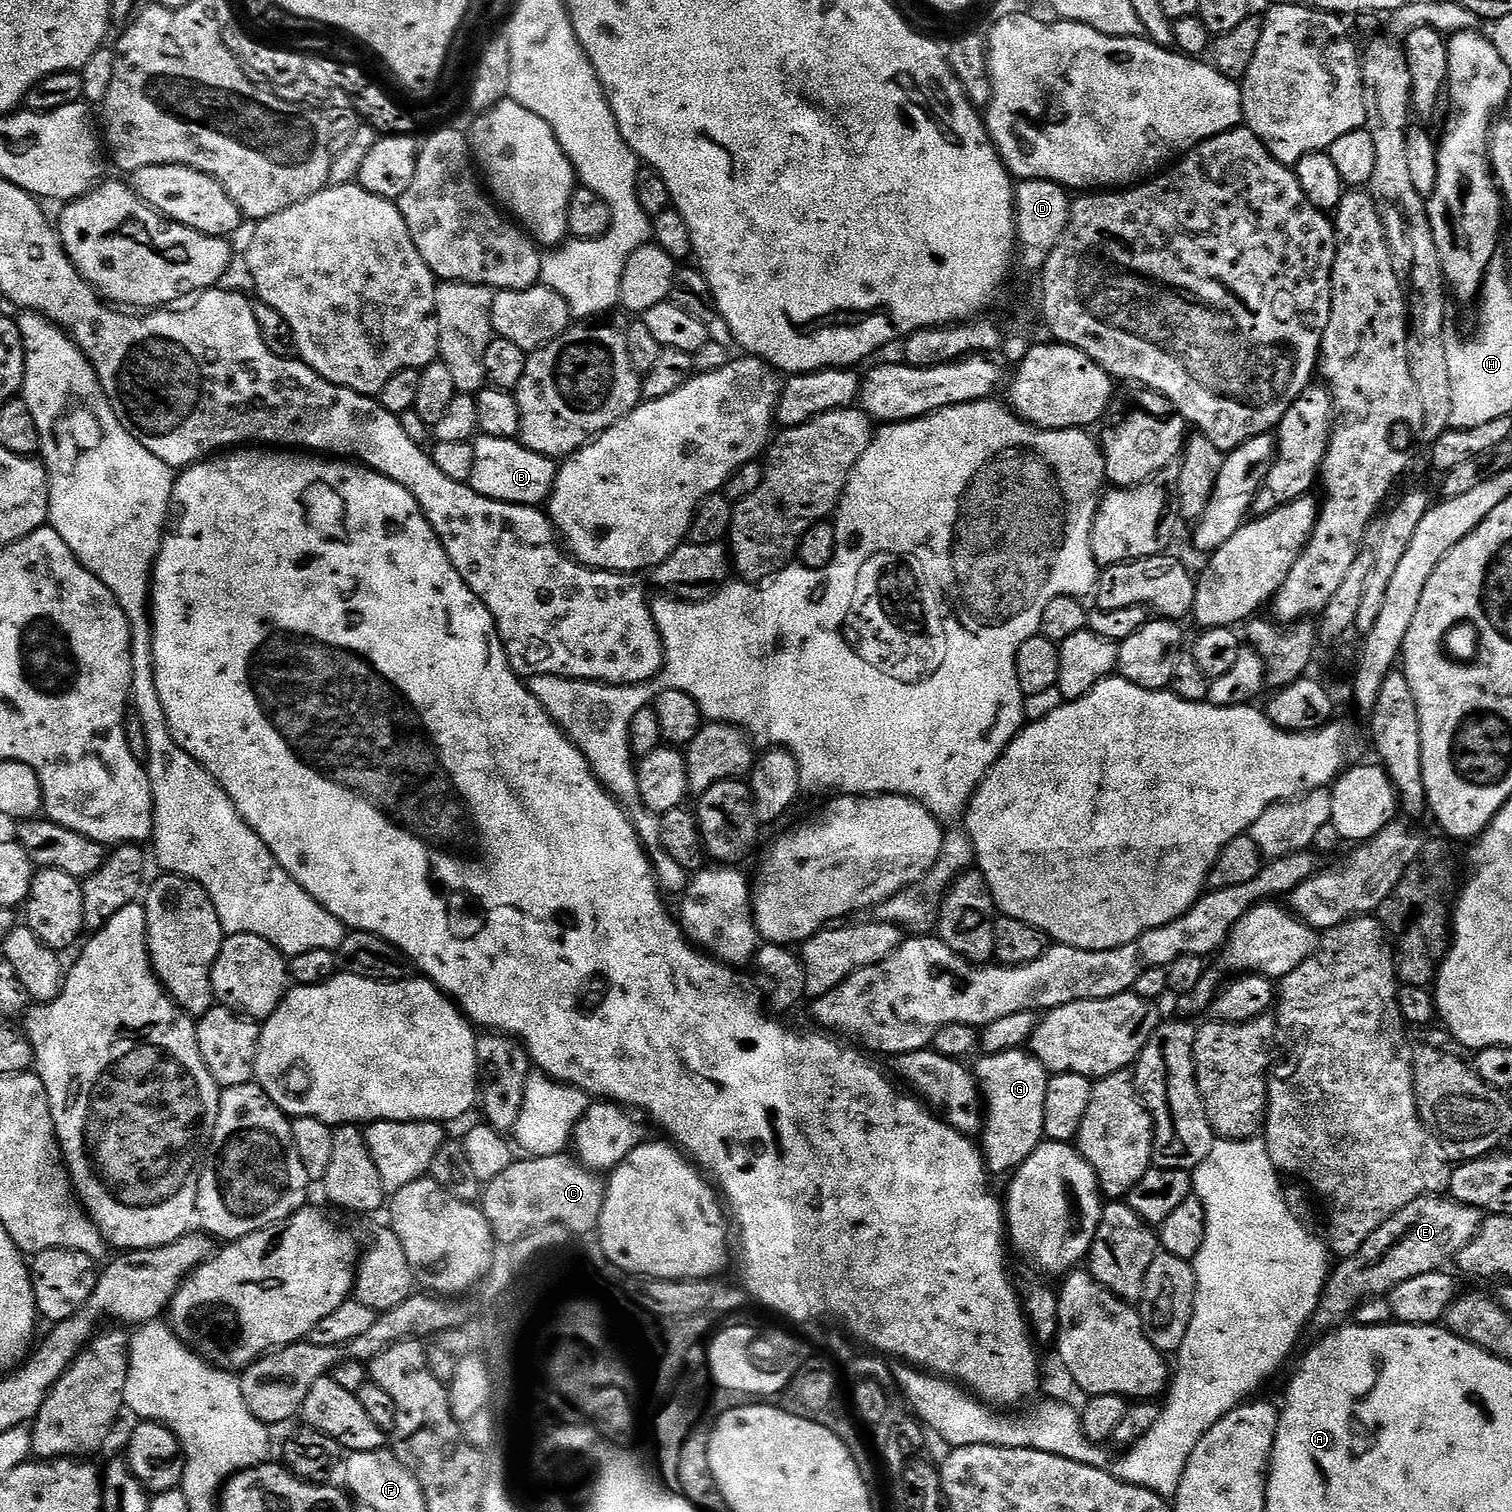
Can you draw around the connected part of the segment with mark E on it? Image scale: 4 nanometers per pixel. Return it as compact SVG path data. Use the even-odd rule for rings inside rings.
M1447 1194L1423 1196L1410 1206L1402 1206L1362 1246L1353 1256L1343 1257L1340 1264L1331 1269L1324 1293L1320 1295L1318 1306L1310 1321L1317 1333L1327 1334L1353 1319L1354 1313L1365 1300L1387 1297L1394 1286L1402 1286L1409 1278L1418 1274L1441 1271L1444 1263L1455 1261L1456 1256L1478 1234L1482 1223L1479 1208L1460 1204Z

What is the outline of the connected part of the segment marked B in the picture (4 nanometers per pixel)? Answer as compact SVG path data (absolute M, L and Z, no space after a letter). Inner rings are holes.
M477 435L474 440L474 474L470 486L478 494L491 500L501 500L507 504L531 504L540 506L551 497L552 488L558 483L558 464L551 456L543 456L526 445L519 439L507 440L493 436Z

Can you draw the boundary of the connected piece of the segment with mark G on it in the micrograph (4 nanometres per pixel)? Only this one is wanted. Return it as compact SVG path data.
M1020 1048L993 1056L981 1055L979 1059L974 1071L986 1105L982 1129L984 1163L989 1173L1011 1173L1045 1139L1044 1111L1050 1073L1036 1061L1031 1051Z

